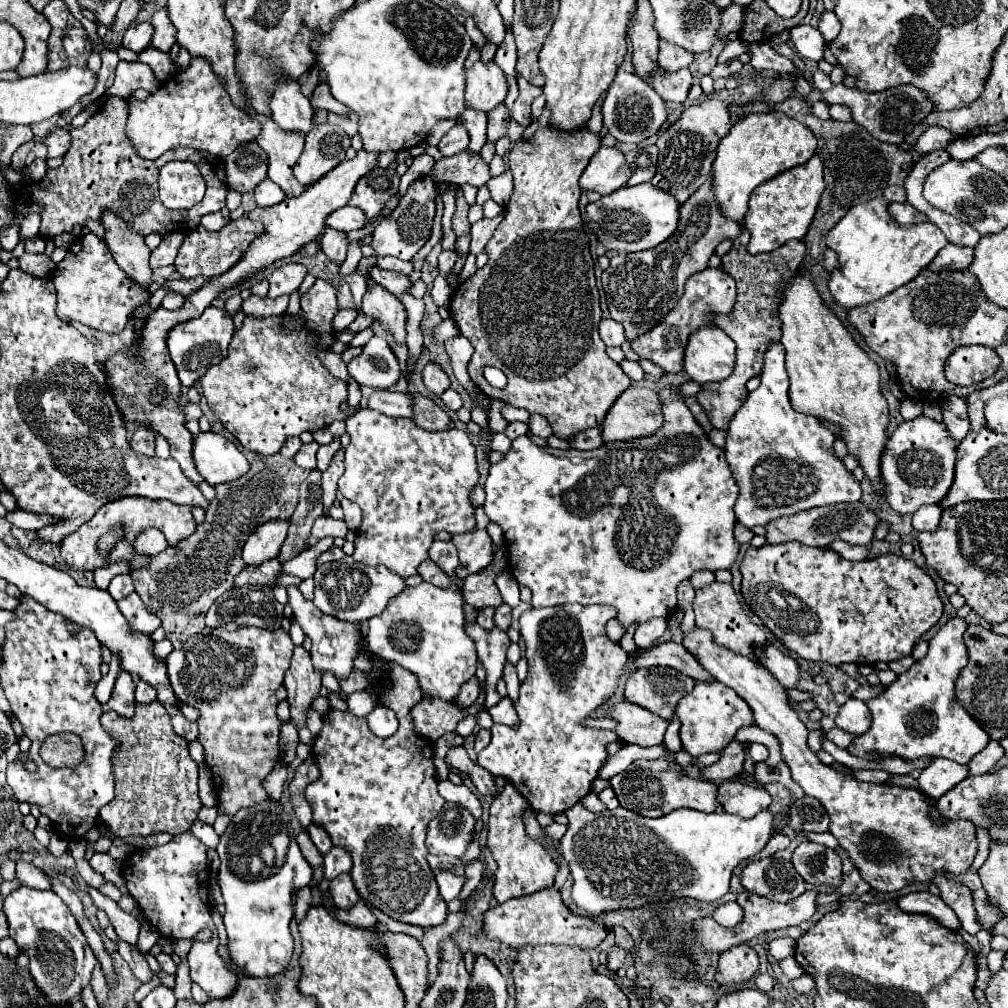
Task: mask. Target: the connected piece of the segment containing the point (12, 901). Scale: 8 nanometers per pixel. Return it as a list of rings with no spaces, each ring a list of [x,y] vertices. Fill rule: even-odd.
[[[22,886],[6,896],[4,912],[10,924],[10,938],[16,940],[20,950],[28,954],[28,968],[44,996],[48,996],[48,1000],[54,1004],[76,1000],[82,988],[90,984],[96,956],[84,940],[84,934],[72,912],[68,912],[64,900],[60,900],[60,896],[56,896],[52,890],[34,890]]]

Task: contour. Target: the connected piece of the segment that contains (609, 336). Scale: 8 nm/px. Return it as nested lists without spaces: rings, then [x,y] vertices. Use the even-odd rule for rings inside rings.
[[[612,318],[600,322],[600,338],[606,346],[616,346],[616,348],[620,348],[626,342],[624,328],[620,324],[616,324]]]

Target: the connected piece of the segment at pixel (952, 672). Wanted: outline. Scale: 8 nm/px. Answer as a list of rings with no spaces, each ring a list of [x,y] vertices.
[[[950,618],[932,638],[930,638],[930,648],[928,654],[914,662],[910,670],[906,670],[904,674],[900,674],[888,688],[884,688],[882,694],[878,694],[876,698],[866,700],[868,710],[872,714],[872,722],[868,732],[864,732],[862,736],[858,736],[850,746],[848,752],[852,756],[858,758],[866,758],[866,760],[874,760],[874,756],[880,758],[902,758],[902,760],[916,760],[920,756],[942,756],[948,760],[954,760],[958,764],[968,764],[978,752],[982,752],[986,748],[986,744],[990,742],[990,736],[978,726],[978,722],[968,716],[960,704],[956,704],[956,696],[954,696],[954,684],[956,678],[960,674],[960,670],[968,664],[968,654],[966,654],[966,646],[964,646],[963,634],[966,632],[968,624],[962,618]]]

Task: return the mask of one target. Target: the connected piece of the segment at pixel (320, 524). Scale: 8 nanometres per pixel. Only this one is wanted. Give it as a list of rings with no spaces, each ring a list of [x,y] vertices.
[[[320,516],[320,518],[316,518],[316,522],[312,526],[312,532],[310,532],[310,538],[308,538],[306,548],[312,548],[318,540],[322,540],[326,536],[340,536],[340,538],[344,538],[346,532],[348,532],[346,522],[334,520],[330,516]]]

